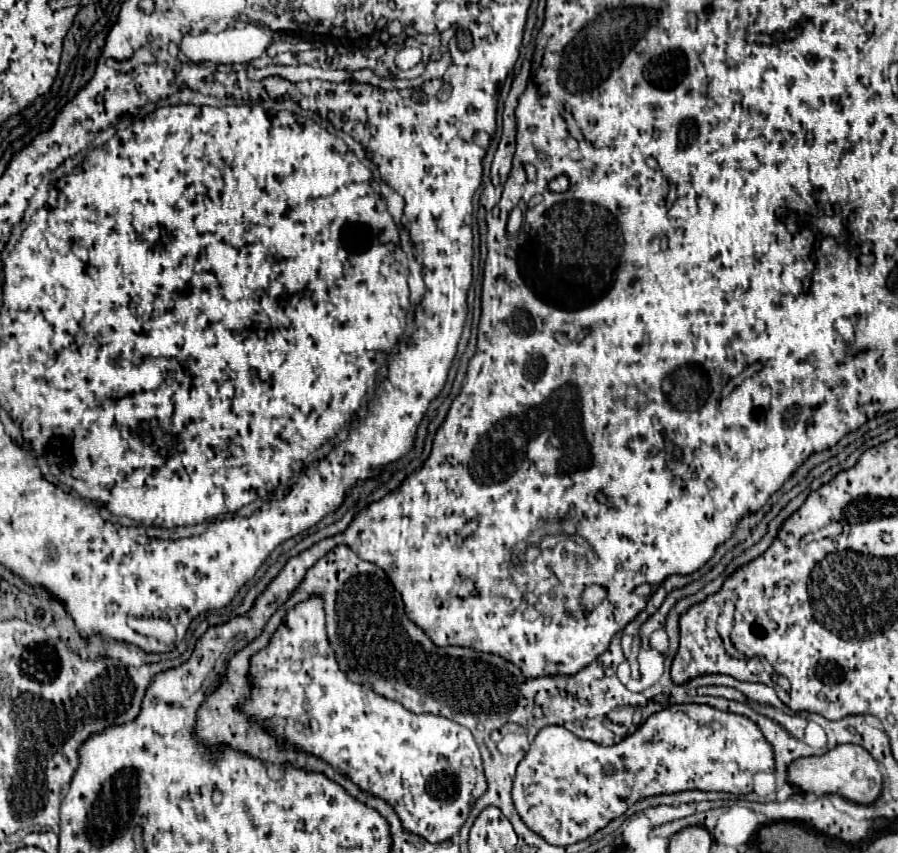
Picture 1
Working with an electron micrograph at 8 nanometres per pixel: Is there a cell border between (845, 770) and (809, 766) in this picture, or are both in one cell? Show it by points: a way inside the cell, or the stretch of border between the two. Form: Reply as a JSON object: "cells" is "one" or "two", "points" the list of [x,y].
{"cells":"one","points":[[833,774]]}

